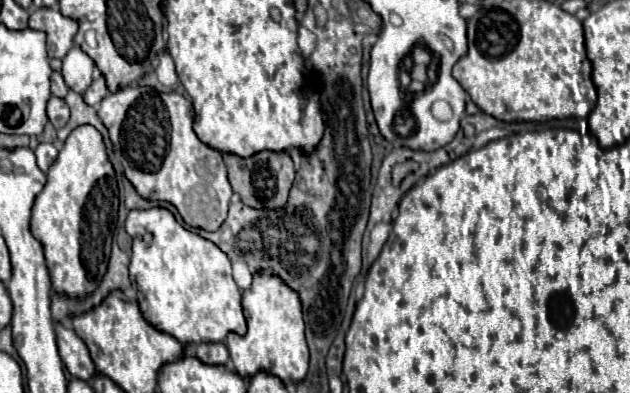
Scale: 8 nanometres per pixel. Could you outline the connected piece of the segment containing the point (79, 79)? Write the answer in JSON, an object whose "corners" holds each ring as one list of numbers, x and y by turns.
{"corners":[[74,46,62,62,64,62,62,64,62,76,68,84,68,88,78,92,78,94,84,94,92,82,94,60,86,52,82,52,78,46]]}

